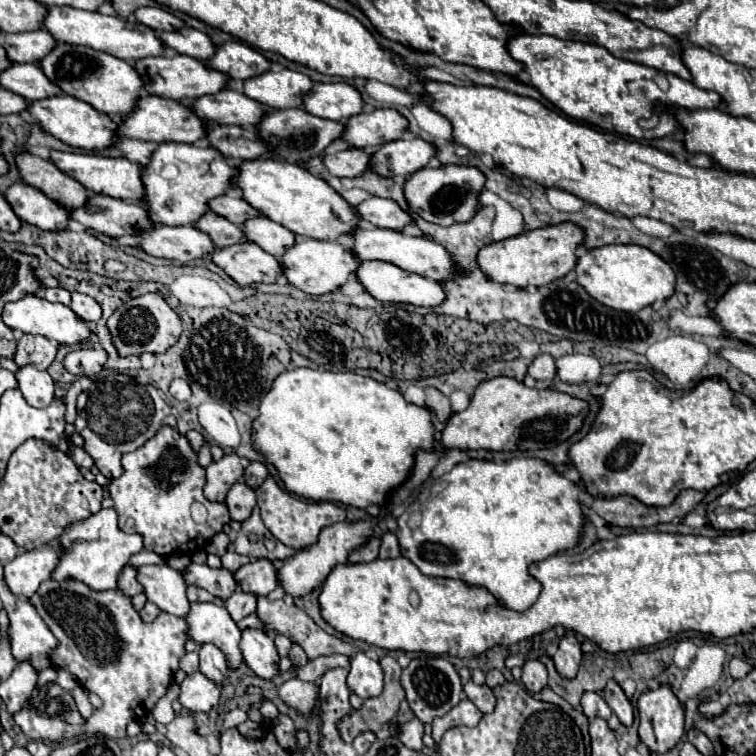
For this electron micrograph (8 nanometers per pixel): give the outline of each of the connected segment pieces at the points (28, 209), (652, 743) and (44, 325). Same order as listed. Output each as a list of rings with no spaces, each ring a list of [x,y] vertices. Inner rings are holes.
[[[25,183],[9,185],[3,191],[3,197],[23,223],[55,231],[65,229],[69,221],[67,211],[63,211],[57,201],[49,199],[41,191],[35,191],[33,187],[27,187]]]
[[[661,685],[645,691],[637,703],[639,709],[639,737],[651,753],[665,753],[673,749],[683,737],[683,705],[675,693]]]
[[[25,295],[19,301],[11,301],[5,303],[3,307],[3,323],[11,329],[19,329],[23,333],[37,333],[43,335],[47,339],[55,339],[61,345],[75,345],[81,341],[87,341],[89,337],[93,337],[91,329],[87,323],[83,323],[83,319],[79,319],[67,305],[61,303],[49,303],[47,299],[35,297],[35,295]]]

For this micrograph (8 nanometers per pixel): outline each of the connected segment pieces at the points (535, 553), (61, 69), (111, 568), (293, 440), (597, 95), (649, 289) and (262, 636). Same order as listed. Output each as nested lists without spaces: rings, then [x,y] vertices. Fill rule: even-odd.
[[[469,459],[469,461],[463,461],[463,463],[457,463],[449,473],[441,475],[439,479],[435,479],[431,485],[427,485],[417,501],[421,501],[419,505],[413,503],[419,511],[421,511],[421,525],[411,531],[407,527],[407,513],[403,513],[397,521],[399,521],[399,529],[395,531],[397,539],[399,539],[399,549],[401,549],[401,555],[407,557],[413,565],[417,565],[417,569],[423,573],[423,575],[429,575],[429,577],[453,577],[453,579],[459,579],[459,581],[465,581],[469,585],[483,585],[487,587],[495,599],[499,599],[499,603],[503,603],[503,607],[507,609],[513,609],[513,611],[527,611],[527,607],[531,607],[535,603],[535,599],[539,597],[539,583],[535,583],[535,579],[531,579],[531,575],[527,575],[527,567],[535,561],[543,561],[555,553],[561,553],[561,551],[567,551],[567,549],[573,549],[579,541],[579,535],[581,535],[581,529],[583,529],[583,505],[579,503],[577,495],[583,491],[583,487],[579,483],[573,483],[565,477],[561,477],[553,465],[541,461],[541,459],[511,459],[511,461],[505,461],[505,463],[495,463],[495,461],[477,461],[477,459]]]
[[[57,43],[41,61],[43,73],[51,79],[51,83],[59,85],[65,95],[71,95],[79,101],[89,103],[95,111],[105,113],[109,117],[123,117],[131,107],[135,107],[135,99],[143,89],[143,81],[135,75],[135,69],[113,55],[103,55],[91,47],[71,47],[69,43]]]
[[[101,509],[99,513],[65,527],[63,533],[59,535],[59,543],[65,551],[59,557],[59,563],[57,563],[55,571],[51,573],[51,579],[55,579],[55,581],[67,581],[67,579],[81,581],[95,591],[117,589],[119,571],[127,565],[131,555],[135,555],[143,549],[141,535],[137,535],[137,533],[127,535],[117,527],[115,509]]]
[[[297,367],[285,373],[279,373],[271,385],[271,389],[263,395],[263,399],[259,401],[259,415],[253,419],[253,433],[255,433],[255,451],[259,451],[261,455],[265,455],[265,459],[275,465],[285,489],[289,493],[295,493],[299,497],[311,499],[311,501],[335,501],[335,503],[343,503],[343,505],[353,505],[359,509],[367,509],[371,505],[383,505],[389,491],[399,487],[411,473],[411,467],[415,463],[415,451],[417,449],[433,449],[433,421],[431,421],[431,413],[425,407],[415,407],[411,403],[407,403],[403,399],[403,395],[397,389],[389,389],[383,383],[377,383],[371,377],[361,377],[353,371],[348,372],[332,372],[329,370],[320,371],[318,369],[309,369],[305,367]]]
[[[515,33],[507,41],[507,51],[515,61],[523,63],[523,71],[531,77],[529,85],[535,87],[565,115],[619,135],[629,135],[635,139],[657,139],[679,131],[679,127],[675,127],[675,119],[671,119],[671,113],[653,115],[653,103],[679,105],[687,109],[721,107],[721,99],[715,91],[697,89],[691,81],[679,79],[677,75],[665,75],[669,89],[663,91],[655,81],[659,71],[653,67],[643,67],[641,63],[617,59],[605,47],[595,43]]]
[[[607,245],[599,249],[585,251],[577,257],[575,281],[599,303],[617,309],[635,313],[655,301],[665,301],[675,291],[675,273],[667,263],[639,245]]]
[[[243,629],[241,653],[247,667],[261,679],[271,679],[279,673],[279,655],[273,645],[273,637],[269,637],[263,629]]]

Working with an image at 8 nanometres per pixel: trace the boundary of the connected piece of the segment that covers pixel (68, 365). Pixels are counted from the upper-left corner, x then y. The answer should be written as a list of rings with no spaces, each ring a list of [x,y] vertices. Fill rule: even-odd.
[[[81,347],[81,349],[75,349],[75,351],[67,353],[65,359],[63,359],[63,365],[73,375],[81,375],[81,373],[95,375],[103,369],[105,361],[107,361],[107,353],[103,349]]]

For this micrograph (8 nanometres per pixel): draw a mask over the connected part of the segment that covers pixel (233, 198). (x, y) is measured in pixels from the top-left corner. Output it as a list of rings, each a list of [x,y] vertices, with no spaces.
[[[231,189],[215,199],[209,201],[209,211],[213,211],[219,217],[225,217],[227,221],[241,225],[245,219],[259,215],[259,211],[255,211],[253,207],[247,207],[247,203],[243,203],[241,192],[238,189]]]

